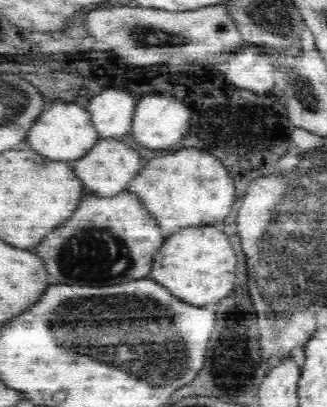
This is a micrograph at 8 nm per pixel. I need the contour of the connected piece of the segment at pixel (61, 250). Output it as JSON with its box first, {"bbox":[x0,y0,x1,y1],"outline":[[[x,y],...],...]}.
{"bbox":[33,191,164,287],"outline":[[[128,191],[103,198],[85,193],[73,216],[47,234],[33,252],[43,258],[47,272],[61,284],[101,287],[149,278],[154,254],[164,240],[157,222],[145,212],[141,201]]]}

